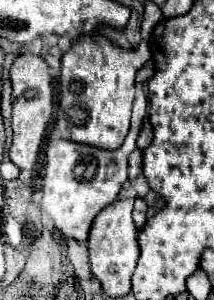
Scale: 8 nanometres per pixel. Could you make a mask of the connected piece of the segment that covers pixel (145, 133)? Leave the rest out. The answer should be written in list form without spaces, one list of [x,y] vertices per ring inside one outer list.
[[[145,120],[143,122],[143,128],[139,132],[139,138],[137,138],[137,148],[139,150],[145,150],[151,144],[151,140],[153,140],[153,130],[151,130],[151,124]]]

